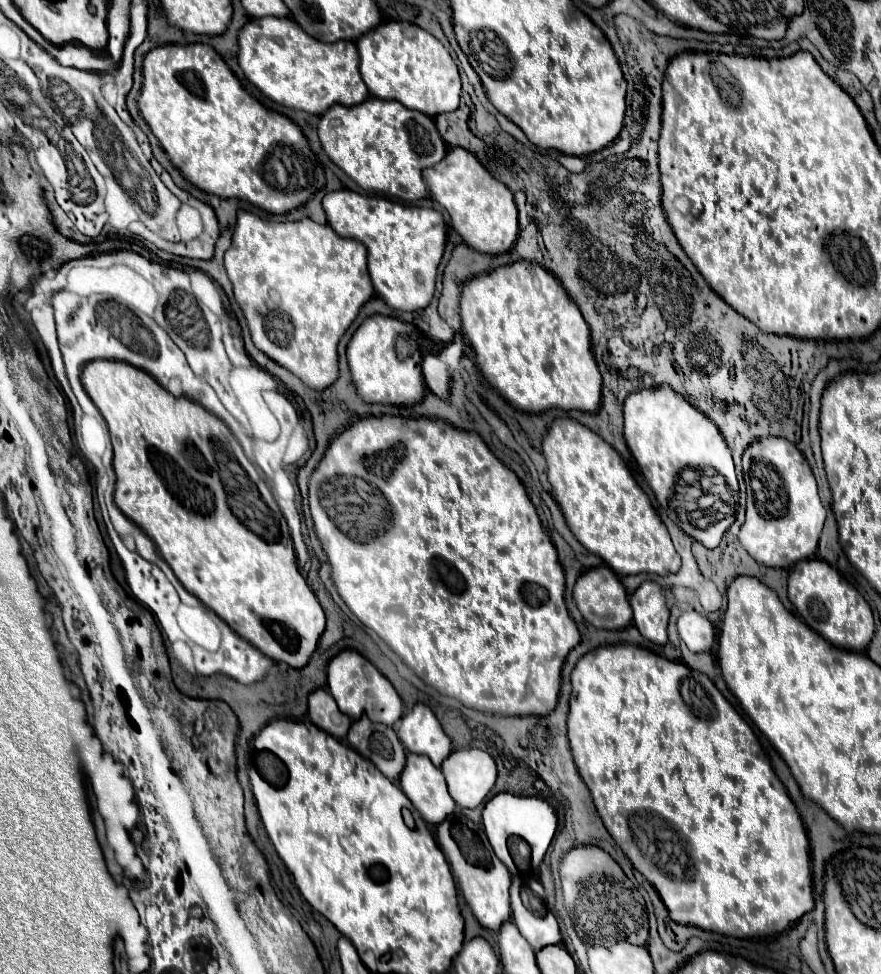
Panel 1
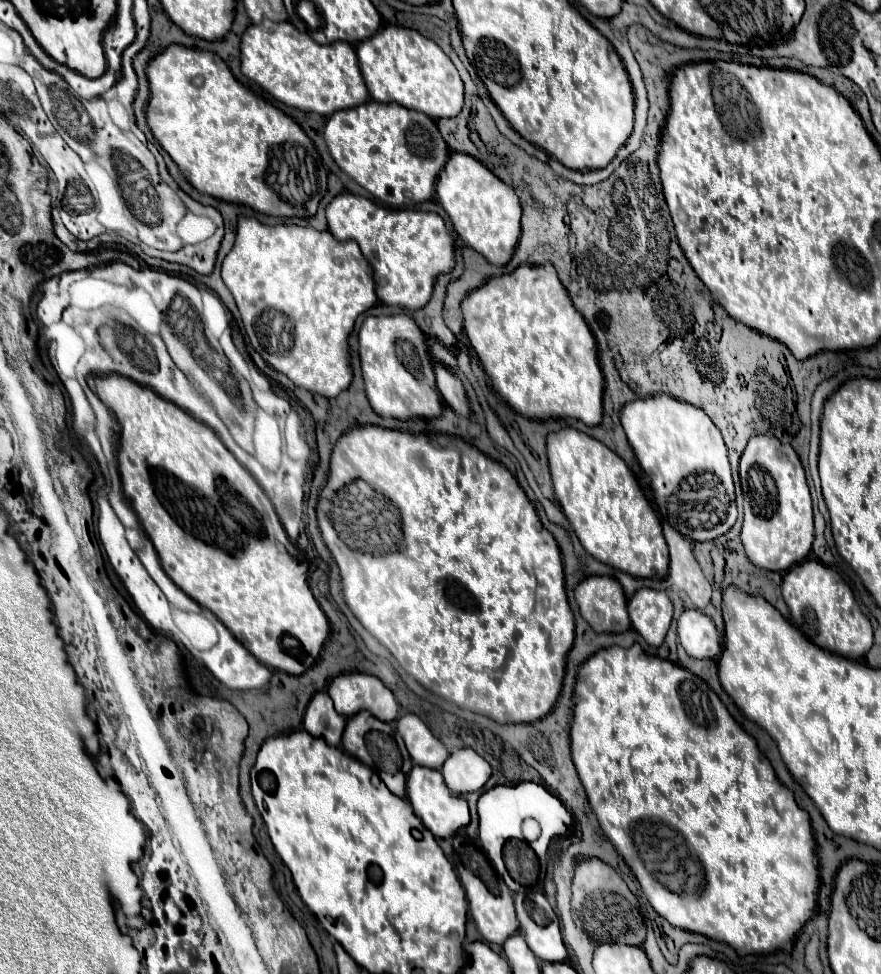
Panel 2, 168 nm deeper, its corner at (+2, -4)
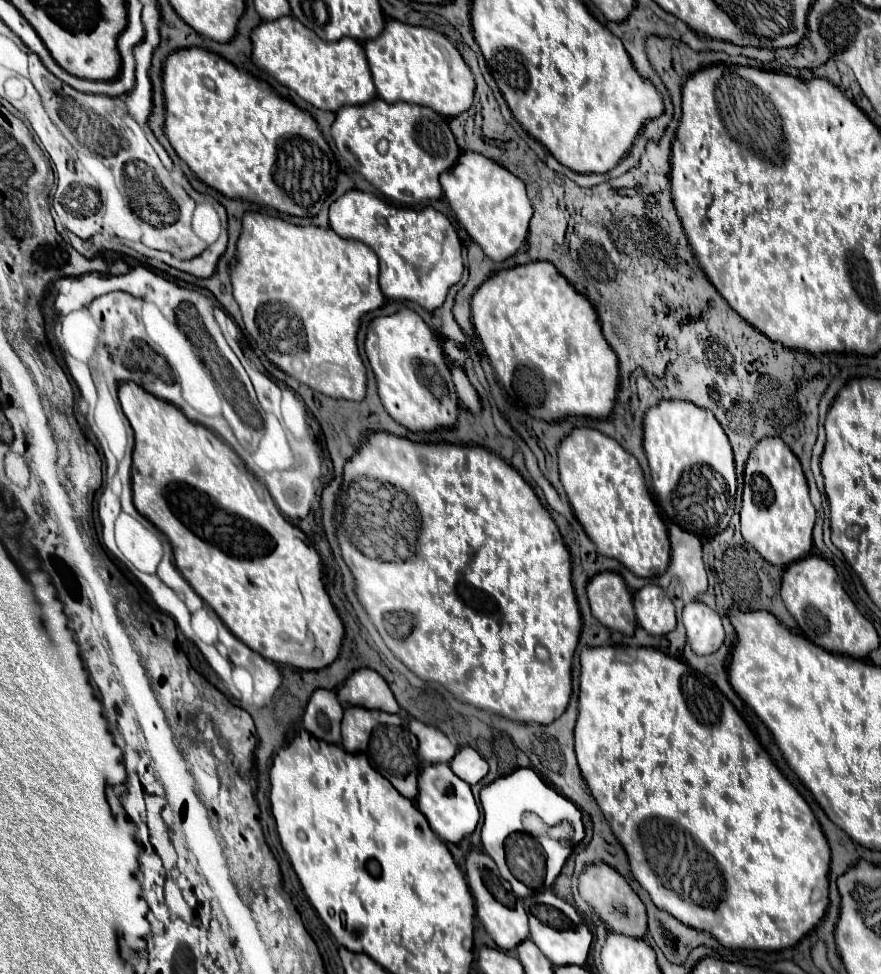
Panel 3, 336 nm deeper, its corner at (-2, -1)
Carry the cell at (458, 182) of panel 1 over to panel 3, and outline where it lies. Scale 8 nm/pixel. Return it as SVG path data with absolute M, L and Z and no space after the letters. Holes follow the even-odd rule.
M470 151L462 153L458 163L440 175L440 183L460 225L490 259L504 261L524 245L528 223L532 219L532 203L526 197L524 183L508 169L480 153Z

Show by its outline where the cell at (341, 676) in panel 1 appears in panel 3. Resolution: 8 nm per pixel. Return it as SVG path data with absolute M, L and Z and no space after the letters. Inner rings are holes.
M372 669L354 671L338 691L338 699L346 705L362 705L386 713L398 713L400 709L388 683Z

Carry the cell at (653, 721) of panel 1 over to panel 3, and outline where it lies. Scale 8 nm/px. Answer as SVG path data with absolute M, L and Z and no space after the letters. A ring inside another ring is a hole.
M608 645L608 647L590 647L590 649L582 649L580 653L580 663L582 663L582 675L580 675L580 713L578 713L578 721L576 721L576 729L574 729L574 747L576 747L576 757L578 757L578 767L582 771L582 777L586 779L598 807L602 809L606 821L610 823L616 839L622 843L628 859L630 859L630 869L632 869L632 875L636 877L636 881L648 891L650 899L654 901L656 907L668 911L672 917L676 917L678 921L686 923L688 927L694 927L698 931L706 931L710 933L718 943L722 943L724 947L732 947L732 949L764 949L764 951L780 951L780 949L786 949L786 947L792 947L796 945L808 931L812 931L818 921L824 917L826 913L826 907L828 907L828 869L830 869L830 849L828 849L828 843L826 843L826 837L822 833L822 827L820 823L816 821L812 809L808 807L808 803L802 799L802 795L792 787L792 783L778 771L778 767L772 763L770 755L764 751L764 747L758 743L758 739L754 737L754 733L750 733L750 727L748 723L738 715L738 711L734 709L734 705L724 697L724 693L702 673L694 671L694 669L686 669L686 665L658 649L652 649L652 647L622 647L622 645Z

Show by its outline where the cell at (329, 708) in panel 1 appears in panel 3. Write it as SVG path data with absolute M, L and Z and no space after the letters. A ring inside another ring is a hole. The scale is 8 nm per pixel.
M316 689L304 711L304 729L316 739L340 745L342 713L344 709L334 691Z

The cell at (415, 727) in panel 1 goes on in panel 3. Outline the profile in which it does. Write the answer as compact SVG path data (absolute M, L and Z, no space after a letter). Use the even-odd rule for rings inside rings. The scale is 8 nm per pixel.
M416 719L410 721L410 731L418 739L418 751L424 759L424 763L450 763L456 755L458 747L452 745L452 741L438 729L424 725Z

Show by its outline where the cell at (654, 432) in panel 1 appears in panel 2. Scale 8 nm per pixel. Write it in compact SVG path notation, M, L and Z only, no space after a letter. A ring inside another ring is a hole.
M656 394L628 402L620 422L638 464L652 482L654 502L660 516L692 542L708 542L726 534L738 514L728 450L720 430L696 406L668 394Z

